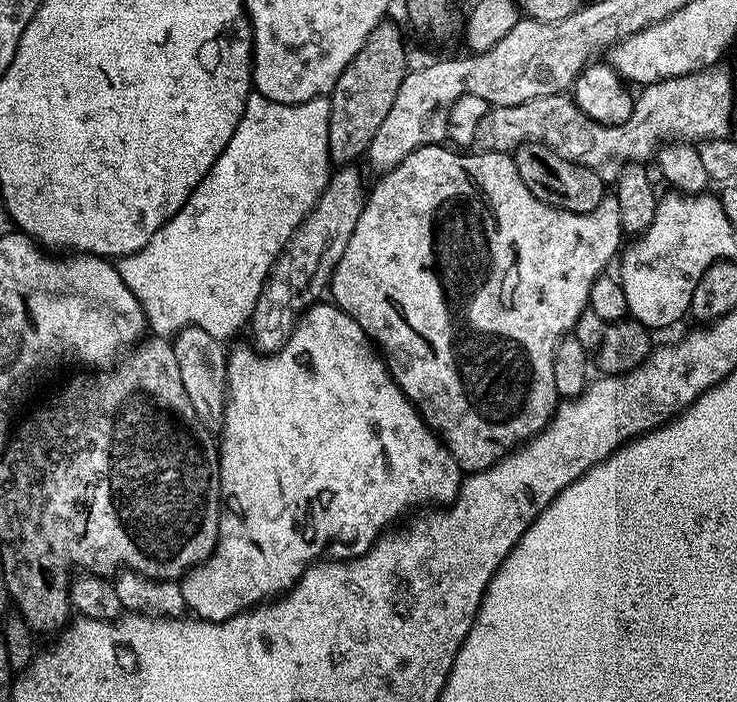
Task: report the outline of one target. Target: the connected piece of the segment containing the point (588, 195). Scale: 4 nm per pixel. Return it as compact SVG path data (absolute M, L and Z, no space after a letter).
M522 144L514 153L516 169L522 182L543 204L560 208L563 212L589 212L602 202L606 195L606 182L592 170L580 164L571 164L543 144Z

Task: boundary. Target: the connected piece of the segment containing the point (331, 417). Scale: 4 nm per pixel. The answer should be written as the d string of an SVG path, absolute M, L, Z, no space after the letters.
M324 303L313 304L297 320L291 338L279 352L261 354L255 347L247 346L248 348L236 348L233 352L231 350L227 353L227 401L224 406L223 421L218 428L220 498L223 508L220 514L216 550L205 564L192 569L179 581L184 607L193 617L213 620L216 624L221 624L224 620L234 618L239 612L247 612L273 598L283 597L291 588L295 588L305 570L311 568L321 558L327 557L329 561L354 560L369 552L376 545L376 541L397 523L395 520L399 516L406 515L411 508L416 508L419 504L448 506L460 492L462 483L460 465L448 453L436 433L424 423L414 405L404 396L404 391L392 381L387 363L378 355L369 337L365 336L355 318L347 316L344 311L336 307L335 303Z

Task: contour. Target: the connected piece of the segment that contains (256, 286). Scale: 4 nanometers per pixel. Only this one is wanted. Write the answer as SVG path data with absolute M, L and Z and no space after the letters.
M259 94L249 95L244 104L244 113L230 138L230 142L224 148L224 152L214 162L214 166L204 175L204 180L192 191L192 196L178 210L176 216L170 217L163 226L150 238L150 242L132 256L119 257L116 270L122 282L126 284L138 300L144 311L144 317L148 319L148 328L151 335L156 338L172 338L187 326L198 327L204 330L214 339L228 342L228 339L251 321L258 298L264 289L264 282L268 278L268 271L274 266L274 262L284 251L284 247L290 242L290 238L296 233L296 227L308 216L308 212L318 202L318 198L328 185L330 175L330 161L328 158L328 135L330 134L330 106L327 102L313 102L311 104L275 104Z

